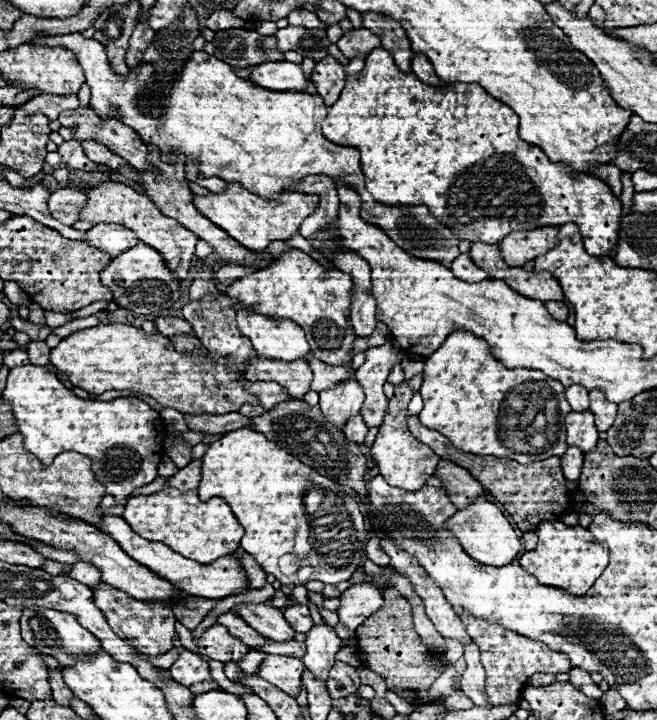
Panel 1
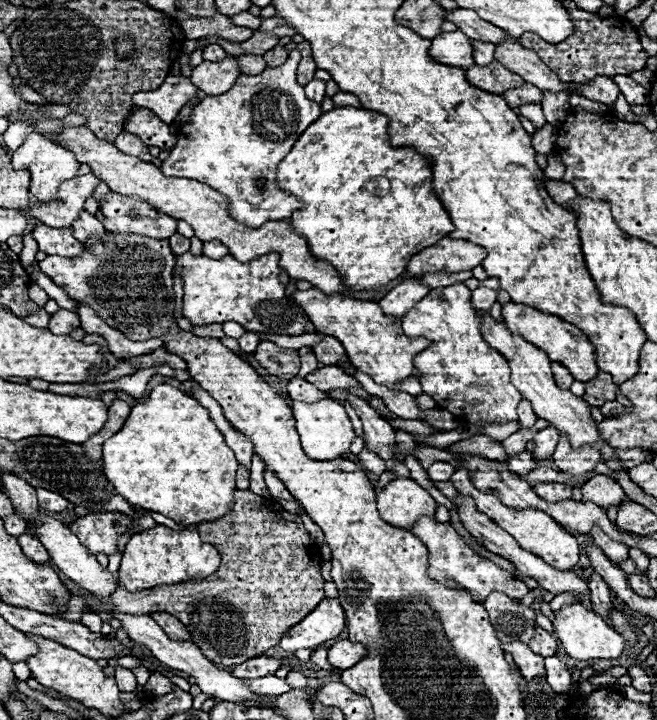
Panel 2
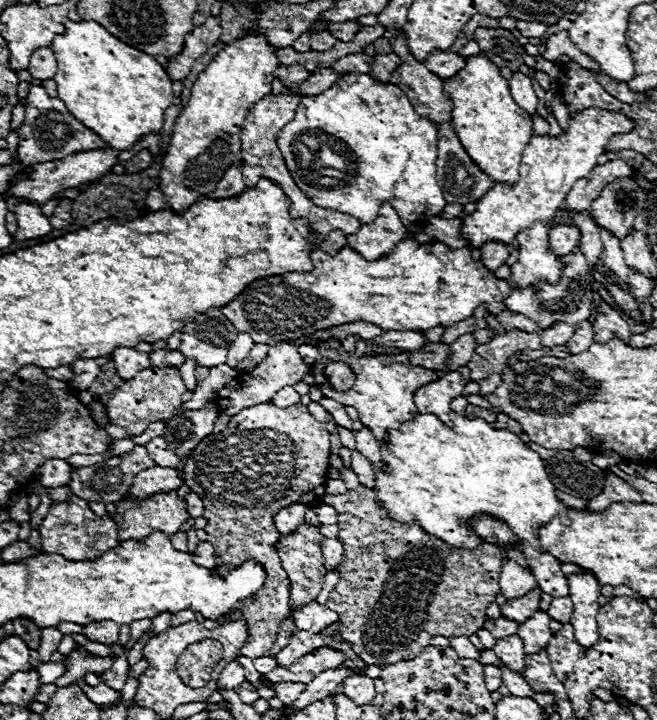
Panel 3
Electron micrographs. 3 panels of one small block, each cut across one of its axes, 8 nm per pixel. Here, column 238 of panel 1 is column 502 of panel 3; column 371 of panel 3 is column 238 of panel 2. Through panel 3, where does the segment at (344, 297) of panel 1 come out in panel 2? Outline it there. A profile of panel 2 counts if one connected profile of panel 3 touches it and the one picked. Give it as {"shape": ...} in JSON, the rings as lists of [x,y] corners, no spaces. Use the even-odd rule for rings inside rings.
{"shape":[[[192,252],[176,254],[176,272],[182,276],[182,286],[184,286],[184,318],[190,320],[194,326],[202,324],[224,324],[224,322],[238,322],[242,324],[248,332],[266,332],[266,334],[288,334],[288,336],[300,336],[304,332],[304,318],[300,316],[298,308],[292,306],[286,298],[286,284],[290,282],[290,276],[278,266],[280,256],[262,256],[252,262],[238,262],[230,254],[212,260],[206,256],[194,256]]]}

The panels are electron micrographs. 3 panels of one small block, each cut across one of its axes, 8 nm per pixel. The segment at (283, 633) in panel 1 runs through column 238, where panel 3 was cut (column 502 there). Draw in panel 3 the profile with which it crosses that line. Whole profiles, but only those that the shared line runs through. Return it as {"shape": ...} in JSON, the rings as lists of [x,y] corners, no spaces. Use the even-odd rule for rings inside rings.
{"shape":[[[532,590],[522,598],[508,598],[500,606],[500,610],[502,610],[504,618],[520,624],[520,622],[528,620],[528,616],[532,616],[532,612],[538,610],[538,604],[540,604],[540,590]]]}

